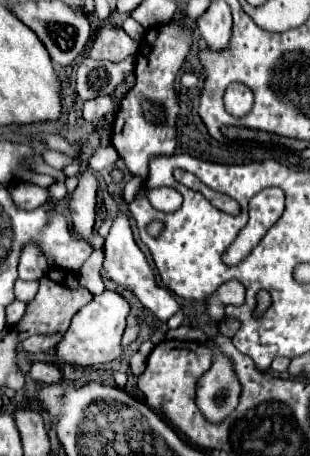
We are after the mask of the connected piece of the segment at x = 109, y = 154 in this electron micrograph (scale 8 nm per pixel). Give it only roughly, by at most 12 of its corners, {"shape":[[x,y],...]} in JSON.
{"shape":[[106,146],[90,158],[94,172],[112,170],[118,152]]}

